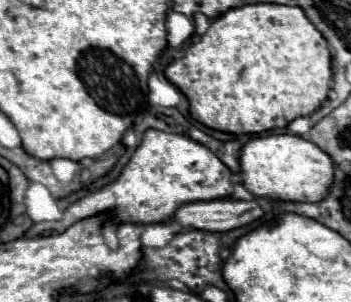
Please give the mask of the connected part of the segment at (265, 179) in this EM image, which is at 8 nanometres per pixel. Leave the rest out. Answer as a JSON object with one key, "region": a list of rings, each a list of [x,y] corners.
{"region":[[[267,135],[251,139],[241,151],[243,185],[253,197],[279,201],[321,201],[333,185],[333,159],[311,141],[297,135]]]}

